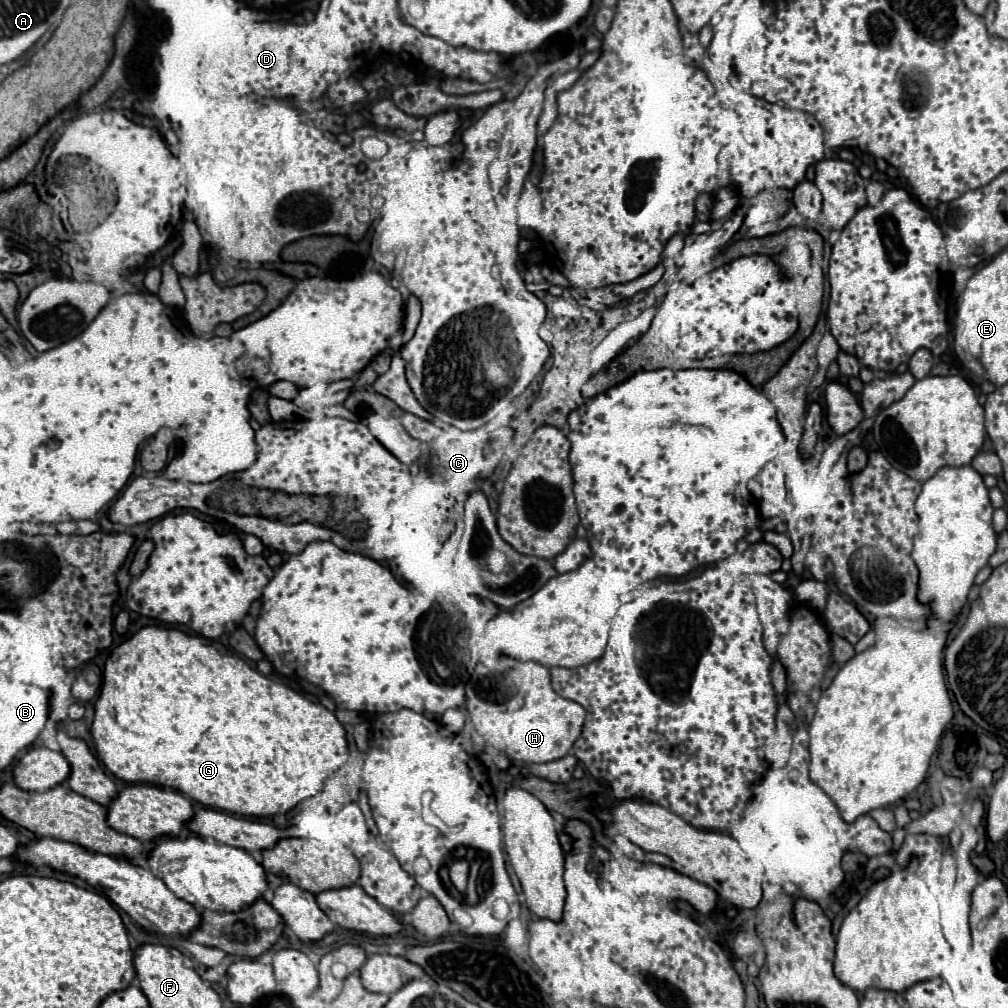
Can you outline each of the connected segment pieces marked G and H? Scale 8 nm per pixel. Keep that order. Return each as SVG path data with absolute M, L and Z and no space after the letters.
M143 627L139 633L135 633L131 639L121 643L113 653L109 655L105 663L105 681L101 695L95 703L95 719L91 725L91 735L95 745L96 754L103 763L105 769L127 781L127 783L151 783L151 785L163 785L167 789L179 791L187 795L193 801L199 801L203 805L223 809L235 815L253 815L253 817L269 817L269 815L279 815L287 813L293 807L297 807L303 799L309 799L317 795L323 789L323 783L337 773L341 767L345 767L349 759L349 749L347 749L347 735L343 725L337 721L337 717L327 710L320 703L315 703L293 689L289 689L285 683L273 681L255 669L251 669L243 657L237 653L225 649L217 641L207 641L205 637L197 635L187 635L179 629L167 629L167 627Z
M515 661L515 669L493 673L479 663L465 685L465 707L479 735L513 761L549 763L565 757L581 735L585 709L559 697L551 687L549 669L533 661Z

